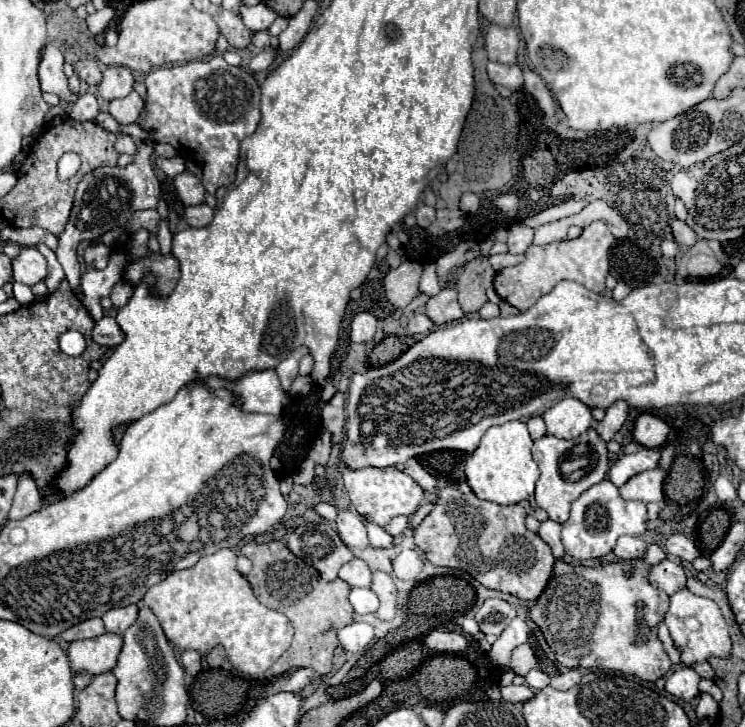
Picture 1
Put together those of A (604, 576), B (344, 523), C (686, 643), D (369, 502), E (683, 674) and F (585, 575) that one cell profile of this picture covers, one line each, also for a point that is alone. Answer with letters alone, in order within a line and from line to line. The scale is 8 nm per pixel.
A F
B
C
D
E

